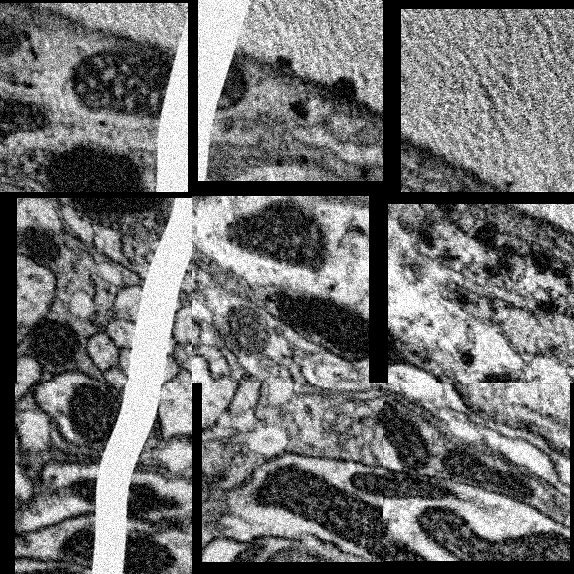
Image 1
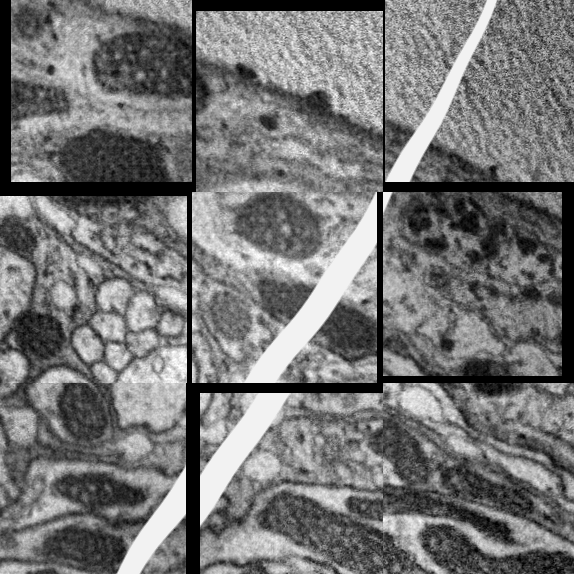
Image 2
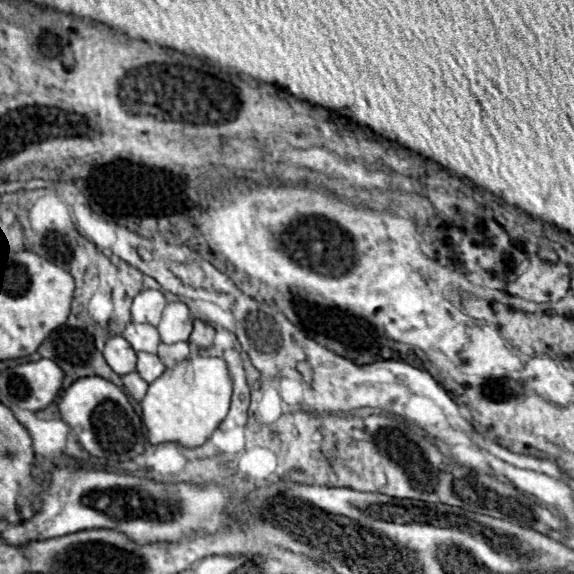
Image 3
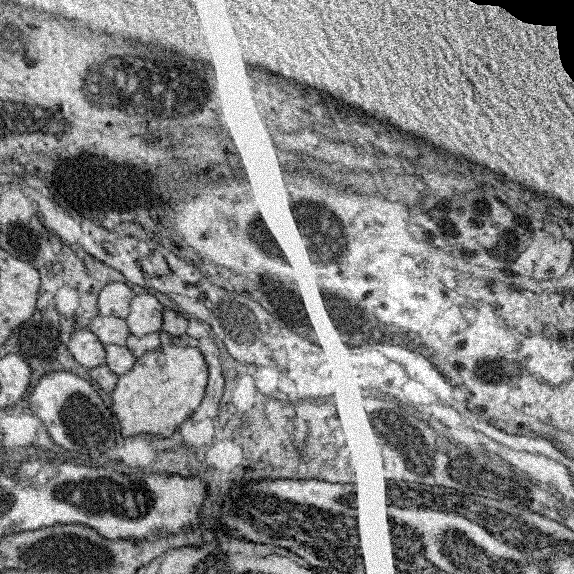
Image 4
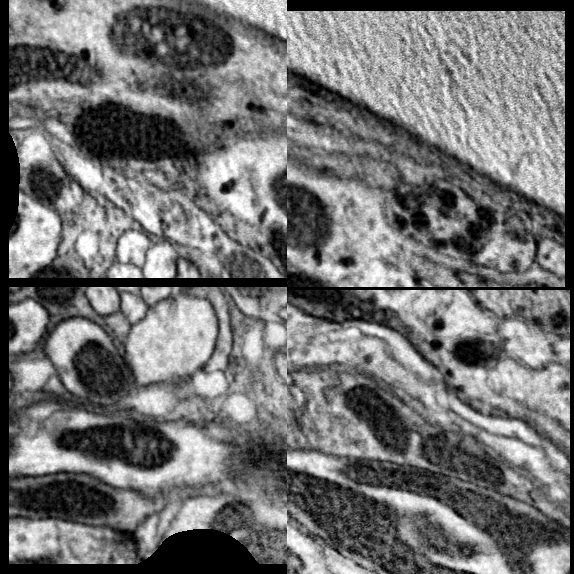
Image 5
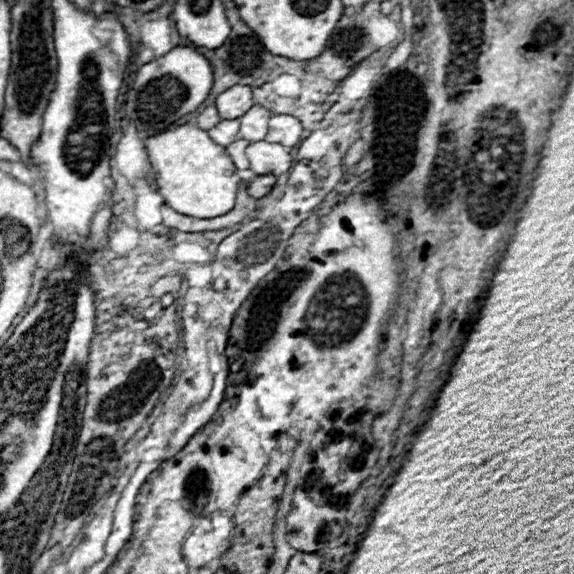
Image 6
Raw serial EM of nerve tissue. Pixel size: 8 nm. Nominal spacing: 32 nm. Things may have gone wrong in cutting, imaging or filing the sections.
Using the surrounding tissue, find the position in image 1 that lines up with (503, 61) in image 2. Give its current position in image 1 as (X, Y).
(530, 79)

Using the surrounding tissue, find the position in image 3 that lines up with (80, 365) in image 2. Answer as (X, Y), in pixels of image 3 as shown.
(111, 377)

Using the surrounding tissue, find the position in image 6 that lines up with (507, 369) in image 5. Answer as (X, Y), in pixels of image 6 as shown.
(180, 520)

